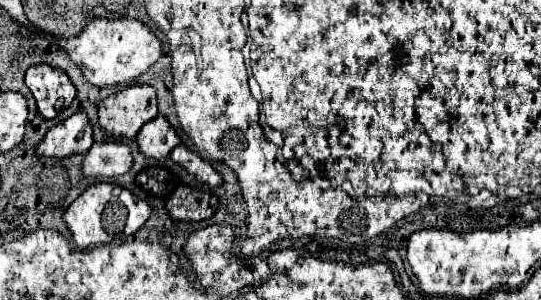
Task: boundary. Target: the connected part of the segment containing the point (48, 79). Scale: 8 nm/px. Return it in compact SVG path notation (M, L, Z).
M30 67L30 91L38 103L38 111L46 119L54 119L60 111L66 109L74 97L76 89L68 75L56 67Z

